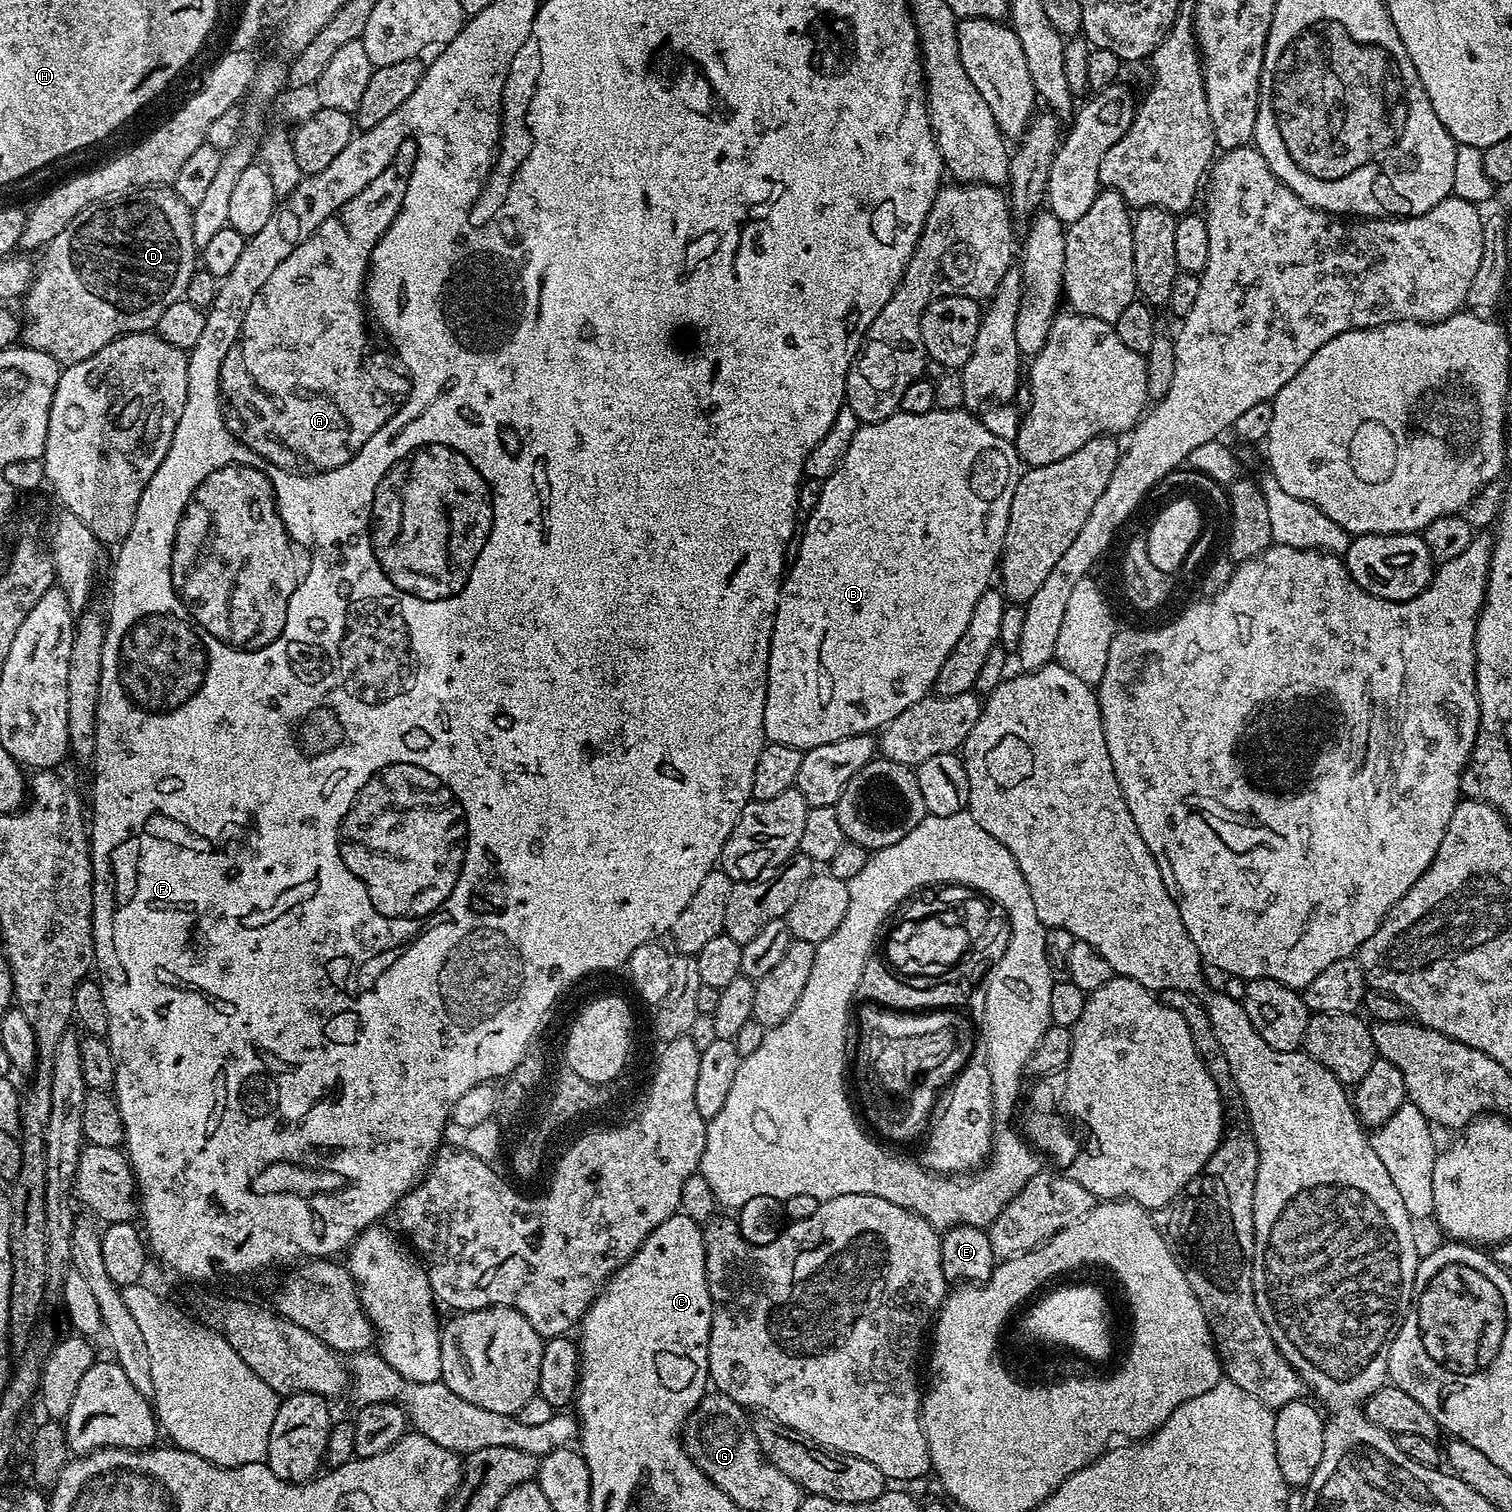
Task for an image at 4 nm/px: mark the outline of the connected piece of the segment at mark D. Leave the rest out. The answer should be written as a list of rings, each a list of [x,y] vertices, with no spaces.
[[[153,186],[133,188],[132,191],[125,192],[123,196],[100,200],[96,204],[86,206],[86,210],[74,214],[74,218],[70,218],[66,230],[62,230],[62,234],[58,234],[58,238],[51,240],[43,249],[44,261],[38,264],[32,278],[32,285],[22,297],[22,305],[24,304],[24,312],[22,311],[23,343],[29,348],[50,354],[56,359],[57,364],[67,366],[77,364],[98,354],[98,350],[102,350],[102,346],[106,346],[111,340],[117,340],[119,336],[129,336],[132,332],[146,332],[155,329],[158,318],[162,318],[162,310],[166,310],[166,306],[184,299],[186,286],[198,270],[198,247],[192,233],[192,213],[193,209],[189,208],[186,202],[182,202],[182,198],[178,198],[178,194],[173,192],[171,187]]]

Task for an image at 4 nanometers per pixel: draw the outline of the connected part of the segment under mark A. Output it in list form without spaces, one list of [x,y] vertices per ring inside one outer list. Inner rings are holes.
[[[389,164],[374,182],[347,200],[306,242],[278,262],[274,274],[254,294],[254,302],[250,302],[240,327],[240,337],[220,367],[220,391],[227,407],[232,407],[244,423],[244,443],[288,472],[311,474],[346,466],[408,398],[410,381],[399,367],[387,368],[380,360],[364,360],[368,332],[364,329],[366,304],[362,297],[366,292],[368,266],[372,263],[374,246],[394,222],[406,198],[409,169],[398,165]],[[336,256],[340,256],[340,276],[335,276],[336,268],[332,265]]]

